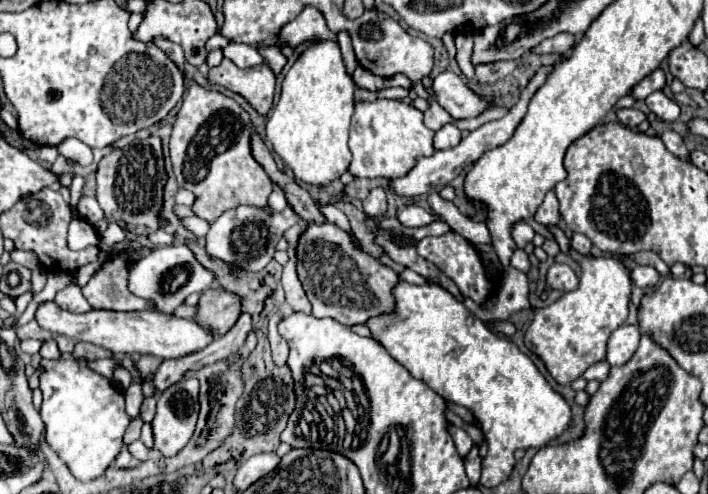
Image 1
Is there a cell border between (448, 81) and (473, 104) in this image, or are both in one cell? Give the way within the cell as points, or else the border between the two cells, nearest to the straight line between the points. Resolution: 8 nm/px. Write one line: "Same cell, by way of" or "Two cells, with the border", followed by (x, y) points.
Same cell, by way of (459, 93)

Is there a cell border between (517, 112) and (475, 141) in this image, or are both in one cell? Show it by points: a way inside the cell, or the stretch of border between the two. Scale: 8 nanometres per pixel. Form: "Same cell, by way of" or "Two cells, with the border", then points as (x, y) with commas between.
Same cell, by way of (486, 130)

